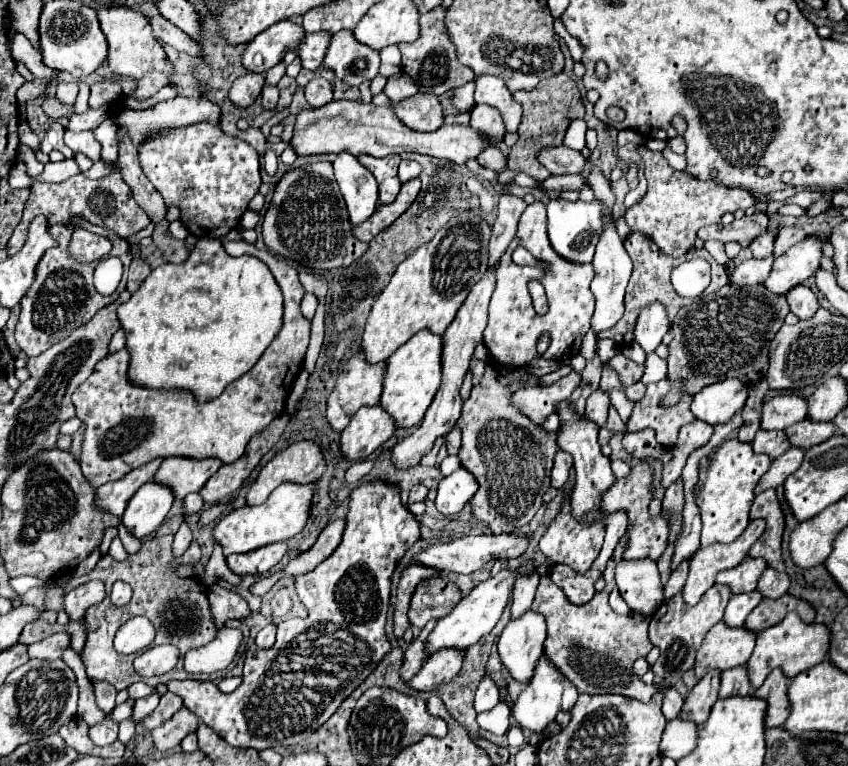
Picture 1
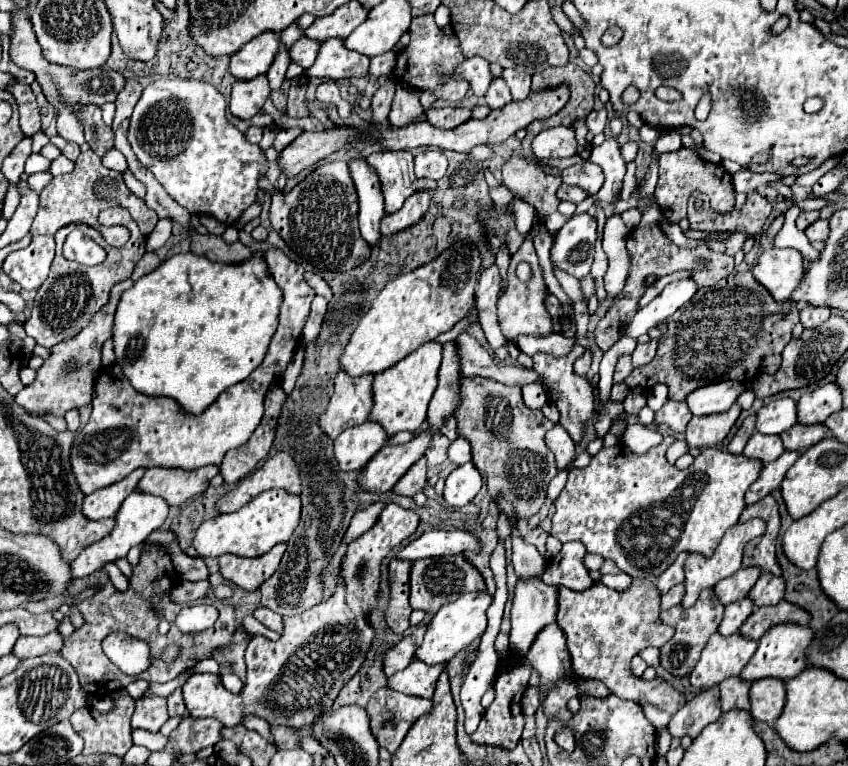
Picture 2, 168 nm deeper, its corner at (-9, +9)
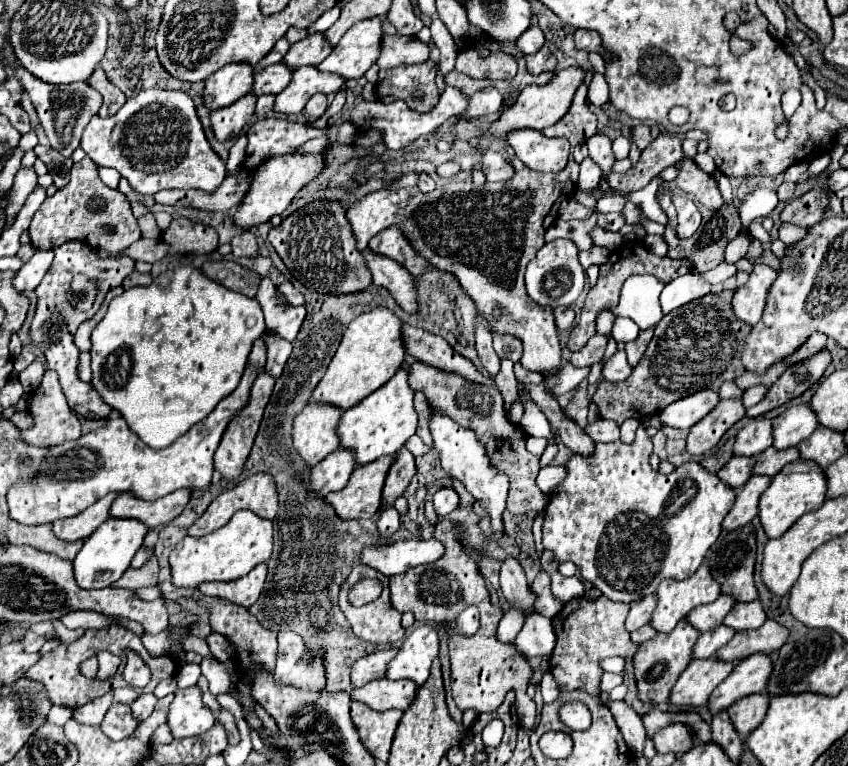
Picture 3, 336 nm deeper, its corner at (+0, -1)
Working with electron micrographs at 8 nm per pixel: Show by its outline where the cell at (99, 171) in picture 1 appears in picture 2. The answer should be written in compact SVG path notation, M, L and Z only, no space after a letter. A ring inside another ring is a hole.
M126 170L126 172L124 172L124 182L126 182L126 186L128 186L136 196L144 198L144 186L142 186L142 182L140 182L140 180L136 180L136 178L132 176L132 172L130 172L130 170Z

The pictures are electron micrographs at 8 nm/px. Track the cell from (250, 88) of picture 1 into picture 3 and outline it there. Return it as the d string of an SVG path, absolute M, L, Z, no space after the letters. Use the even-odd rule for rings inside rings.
M247 94L247 96L239 98L239 102L233 102L233 104L227 106L227 108L215 110L215 112L209 116L215 138L217 138L219 142L225 142L225 140L229 140L229 138L241 136L241 132L245 130L245 124L247 124L249 118L253 116L255 102L257 102L257 96L255 96L255 94Z

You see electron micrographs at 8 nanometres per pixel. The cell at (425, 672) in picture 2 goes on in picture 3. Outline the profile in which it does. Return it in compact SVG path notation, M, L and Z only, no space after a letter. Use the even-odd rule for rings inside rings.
M381 678L381 680L369 682L361 688L353 688L351 700L363 702L365 706L369 706L375 712L385 712L391 708L407 710L407 706L415 698L415 690L417 690L417 686L411 680Z

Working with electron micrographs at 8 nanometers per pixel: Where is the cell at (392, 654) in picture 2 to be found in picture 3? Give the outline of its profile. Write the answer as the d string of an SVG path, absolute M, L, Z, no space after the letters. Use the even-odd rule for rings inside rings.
M389 648L389 650L381 650L381 652L373 652L361 660L357 660L351 668L351 684L353 686L363 686L371 680L383 678L385 676L385 668L387 664L395 658L397 648Z

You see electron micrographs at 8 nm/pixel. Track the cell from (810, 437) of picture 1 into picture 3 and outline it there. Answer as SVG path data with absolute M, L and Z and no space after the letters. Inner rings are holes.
M767 448L757 456L757 464L753 466L753 476L769 476L773 478L785 464L799 460L799 450L797 448L787 448L787 450L773 450Z

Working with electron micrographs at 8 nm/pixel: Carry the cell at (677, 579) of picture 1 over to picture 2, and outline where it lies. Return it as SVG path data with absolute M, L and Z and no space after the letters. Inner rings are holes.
M684 582L676 584L676 588L672 588L668 594L662 596L662 606L660 608L672 608L672 606L680 604L682 598L684 598Z

